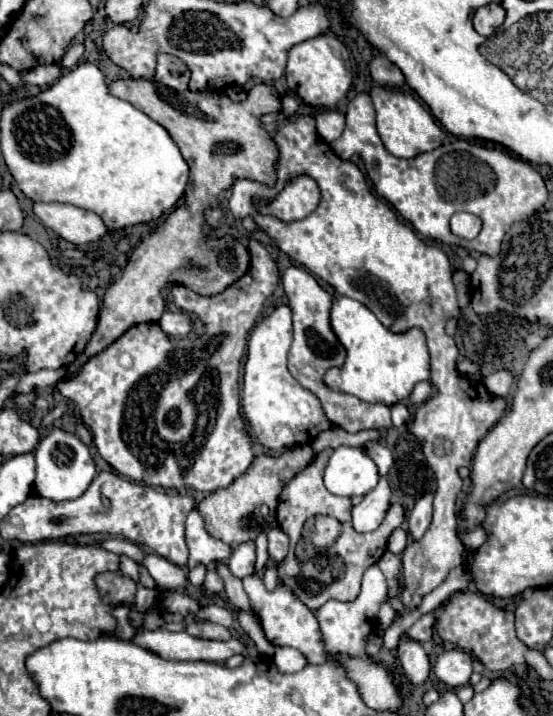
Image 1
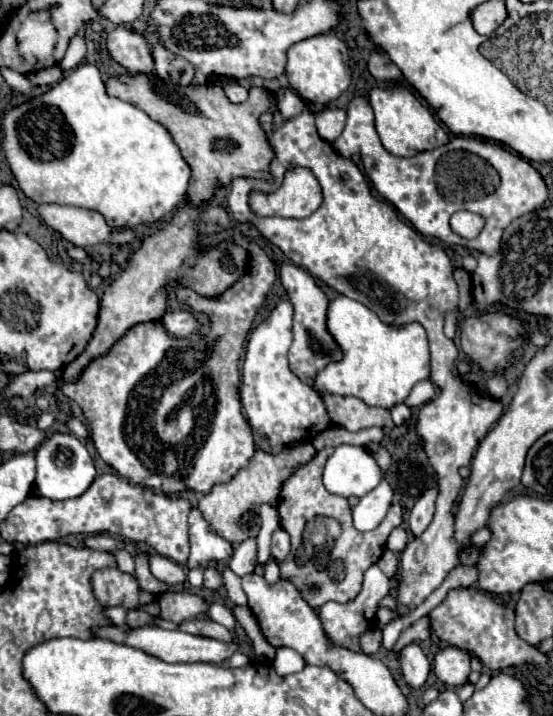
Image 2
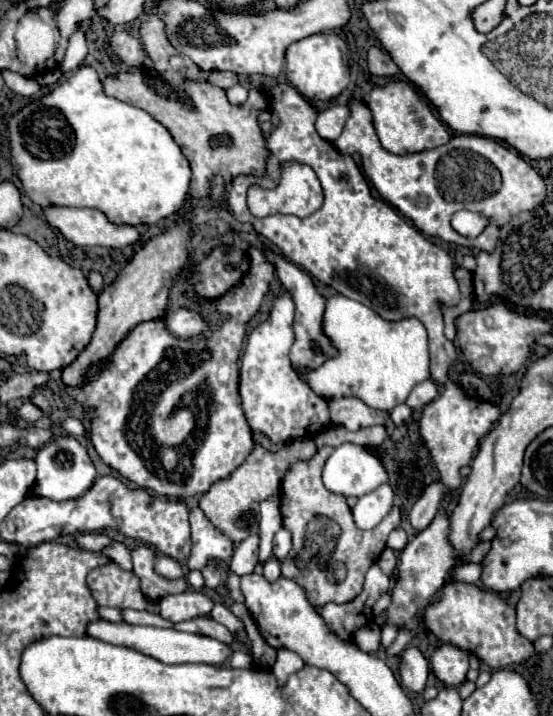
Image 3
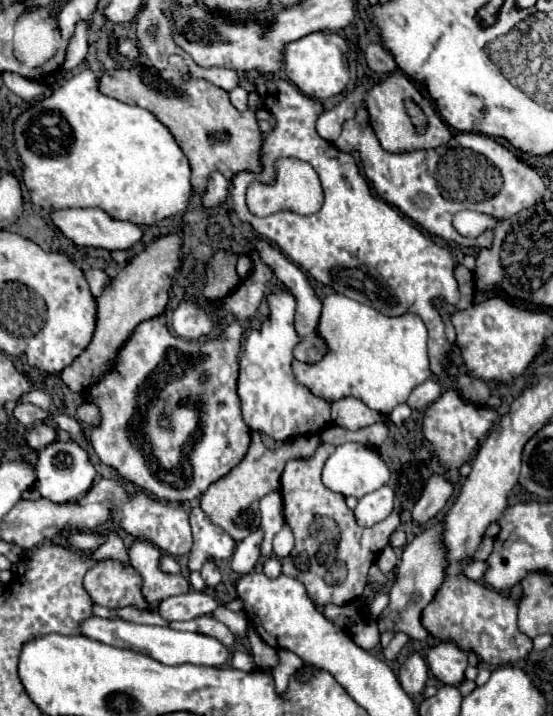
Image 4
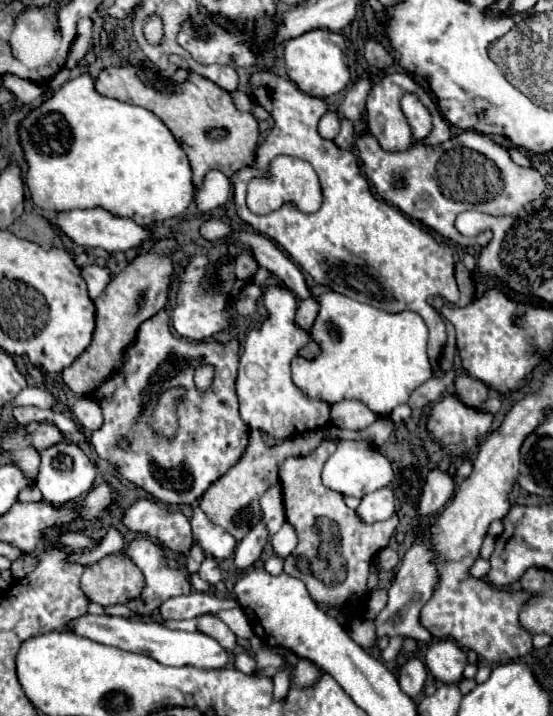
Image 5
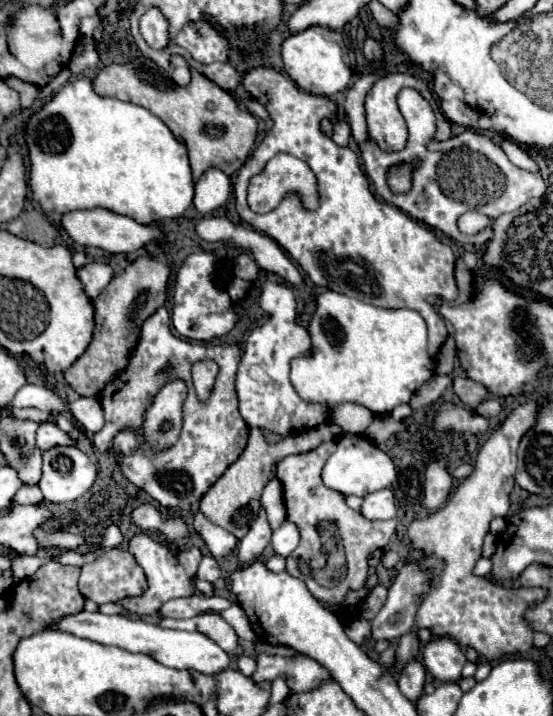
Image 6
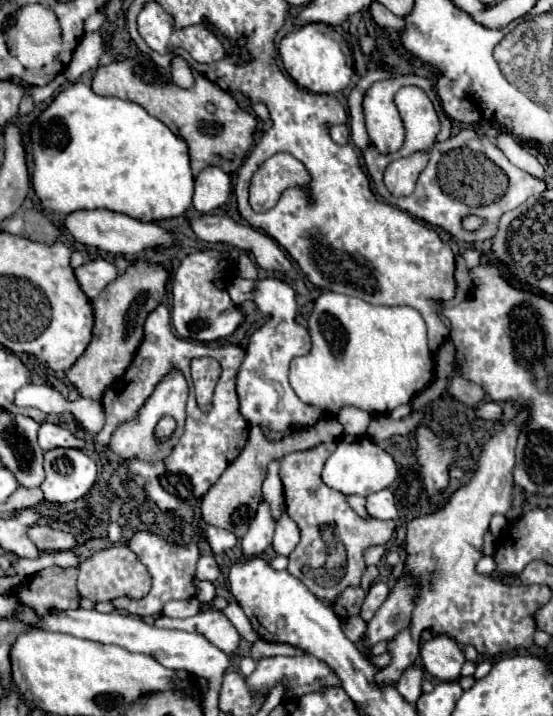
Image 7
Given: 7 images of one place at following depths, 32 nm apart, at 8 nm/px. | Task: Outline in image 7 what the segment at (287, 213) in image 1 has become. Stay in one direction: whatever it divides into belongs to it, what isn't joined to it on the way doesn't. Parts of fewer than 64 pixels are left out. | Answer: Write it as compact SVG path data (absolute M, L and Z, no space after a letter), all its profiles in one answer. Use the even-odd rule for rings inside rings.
M276 154L252 176L250 202L264 202L262 210L270 210L276 206L282 192L292 186L310 194L308 170L292 154Z

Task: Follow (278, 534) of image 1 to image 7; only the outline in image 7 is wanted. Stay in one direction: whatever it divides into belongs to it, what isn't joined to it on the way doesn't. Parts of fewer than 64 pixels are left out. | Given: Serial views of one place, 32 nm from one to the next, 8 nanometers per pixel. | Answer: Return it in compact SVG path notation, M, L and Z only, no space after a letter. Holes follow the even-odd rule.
M284 512L282 518L278 520L276 532L274 532L274 540L272 540L272 548L276 554L282 556L290 556L290 552L296 548L300 540L300 532L294 520L290 520L290 516Z

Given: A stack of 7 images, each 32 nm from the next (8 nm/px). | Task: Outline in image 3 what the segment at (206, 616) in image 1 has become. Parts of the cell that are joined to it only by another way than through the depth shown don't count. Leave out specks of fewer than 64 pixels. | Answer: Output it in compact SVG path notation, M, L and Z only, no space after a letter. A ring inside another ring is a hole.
M214 604L214 608L210 610L210 618L214 618L216 622L220 622L220 624L224 624L230 632L238 632L238 630L242 630L244 626L242 626L242 622L230 612L230 608L226 608L226 606L222 606L222 604Z

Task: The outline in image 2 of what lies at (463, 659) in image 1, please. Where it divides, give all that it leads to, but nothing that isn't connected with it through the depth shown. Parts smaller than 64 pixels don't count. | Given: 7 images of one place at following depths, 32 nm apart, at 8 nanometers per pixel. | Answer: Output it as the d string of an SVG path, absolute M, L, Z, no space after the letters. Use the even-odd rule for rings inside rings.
M444 648L434 656L434 674L446 686L462 686L468 682L470 668L470 654L460 648Z

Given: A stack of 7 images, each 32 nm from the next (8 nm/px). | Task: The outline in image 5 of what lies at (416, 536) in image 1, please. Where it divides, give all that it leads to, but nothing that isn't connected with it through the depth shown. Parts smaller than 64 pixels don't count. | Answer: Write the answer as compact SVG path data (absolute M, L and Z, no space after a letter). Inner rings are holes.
M432 470L426 478L422 498L416 506L416 516L430 518L438 514L446 506L446 502L452 498L452 494L454 494L452 478L442 470Z

